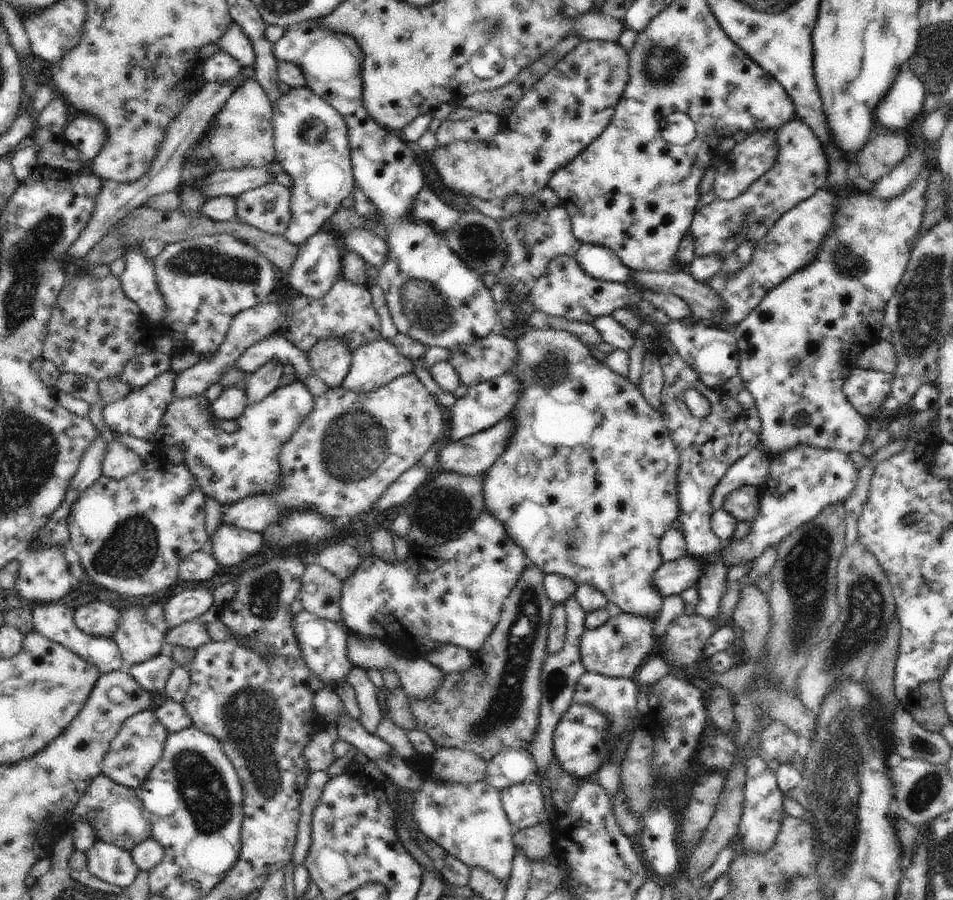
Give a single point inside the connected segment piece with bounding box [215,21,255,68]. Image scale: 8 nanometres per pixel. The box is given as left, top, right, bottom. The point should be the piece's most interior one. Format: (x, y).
(234, 42)

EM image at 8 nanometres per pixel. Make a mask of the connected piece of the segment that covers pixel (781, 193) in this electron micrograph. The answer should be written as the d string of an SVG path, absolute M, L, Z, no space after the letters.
M795 116L776 132L776 142L779 146L776 162L767 171L764 171L762 176L752 181L752 184L744 192L729 201L715 198L714 202L695 212L693 221L689 226L689 233L693 238L696 257L718 255L718 259L725 261L742 243L757 245L785 212L788 212L799 202L810 198L819 188L826 186L828 163L823 151L823 144L806 123Z

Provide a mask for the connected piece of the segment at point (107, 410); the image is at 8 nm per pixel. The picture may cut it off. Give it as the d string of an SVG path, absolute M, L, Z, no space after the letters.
M170 368L156 375L142 388L135 388L124 398L112 401L103 408L106 426L113 433L132 435L133 437L151 442L151 436L158 430L160 419L173 401L175 380L177 374Z

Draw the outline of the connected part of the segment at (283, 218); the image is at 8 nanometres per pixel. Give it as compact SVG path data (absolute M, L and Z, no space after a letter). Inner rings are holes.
M278 181L243 192L235 198L235 218L271 235L283 235L291 219L291 190Z

